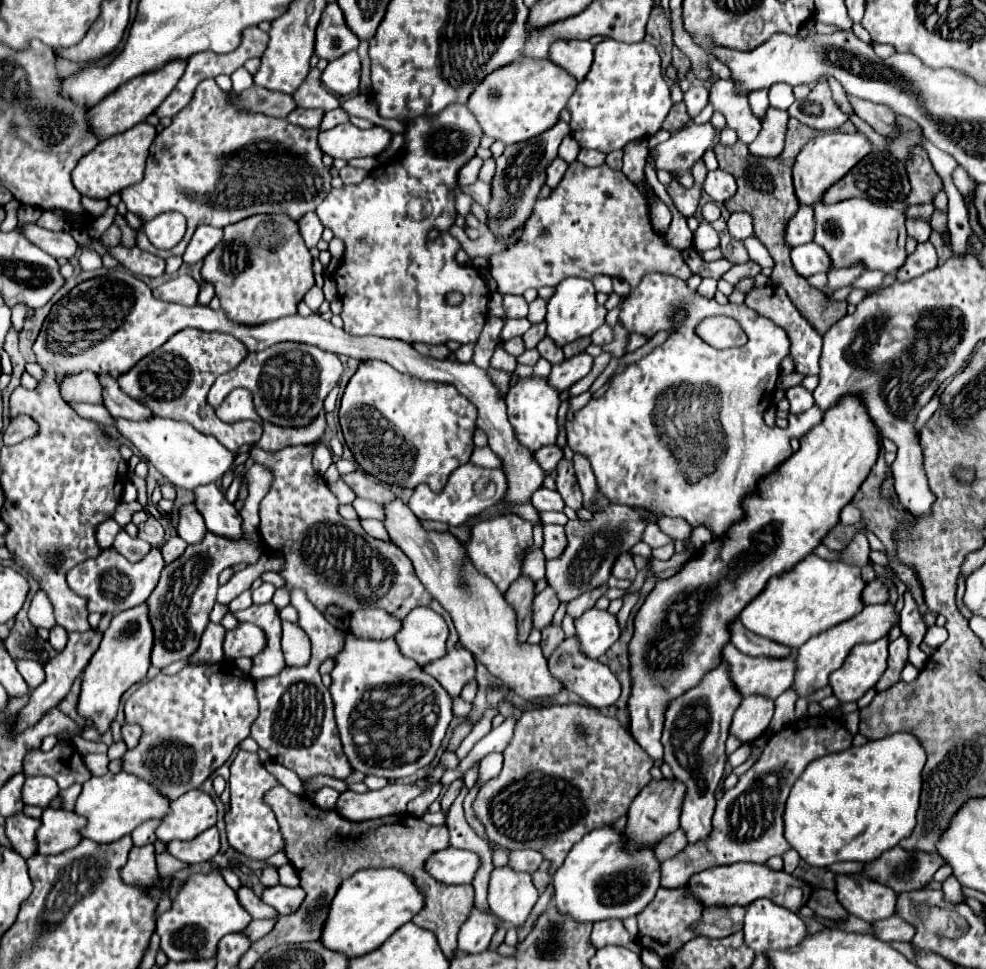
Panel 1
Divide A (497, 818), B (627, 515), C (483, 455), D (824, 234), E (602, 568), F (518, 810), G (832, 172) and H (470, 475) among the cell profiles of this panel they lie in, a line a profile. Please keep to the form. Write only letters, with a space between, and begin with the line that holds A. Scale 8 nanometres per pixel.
A F
B E
C
D
G
H

